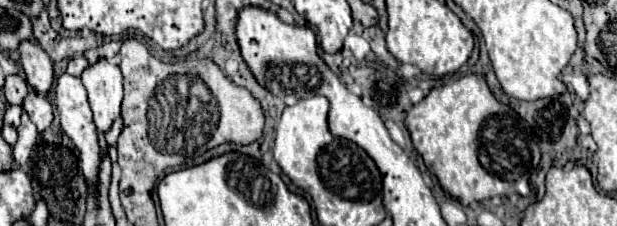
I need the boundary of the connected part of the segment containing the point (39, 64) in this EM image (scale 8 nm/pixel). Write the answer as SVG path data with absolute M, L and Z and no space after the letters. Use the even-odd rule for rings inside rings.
M25 40L19 44L19 62L23 66L29 86L33 86L37 92L47 92L51 88L53 62L35 40Z

